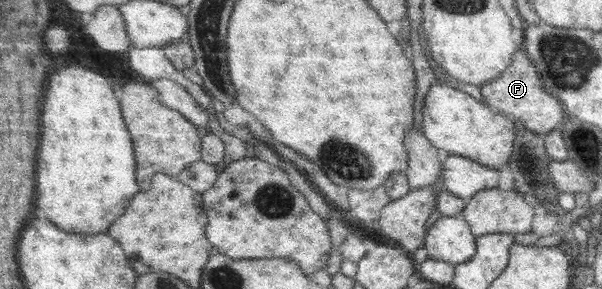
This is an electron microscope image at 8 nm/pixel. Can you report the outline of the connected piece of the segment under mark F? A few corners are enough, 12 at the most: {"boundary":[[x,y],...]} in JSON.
{"boundary":[[524,49],[480,86],[492,110],[540,136],[567,125]]}

